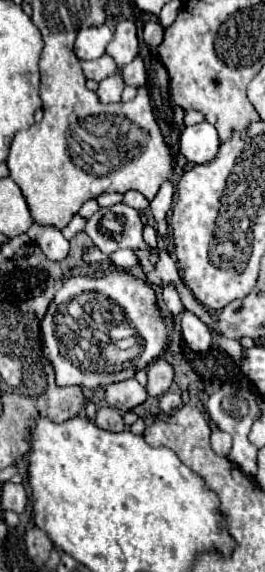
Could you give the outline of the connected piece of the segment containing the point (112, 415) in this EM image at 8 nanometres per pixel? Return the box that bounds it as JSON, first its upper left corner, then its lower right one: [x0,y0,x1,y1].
[95,406,125,432]

